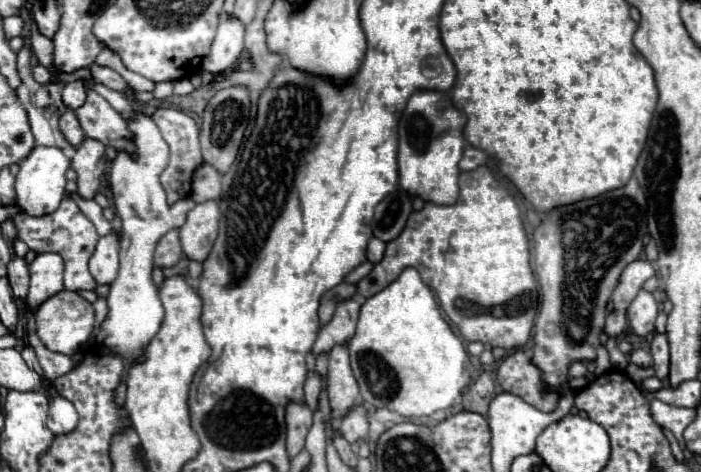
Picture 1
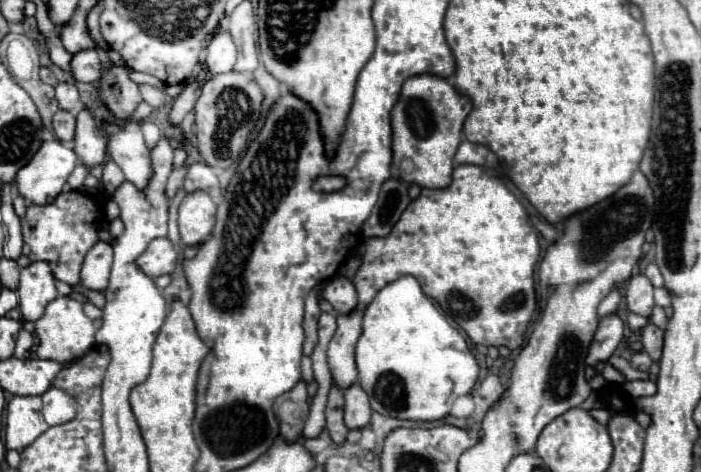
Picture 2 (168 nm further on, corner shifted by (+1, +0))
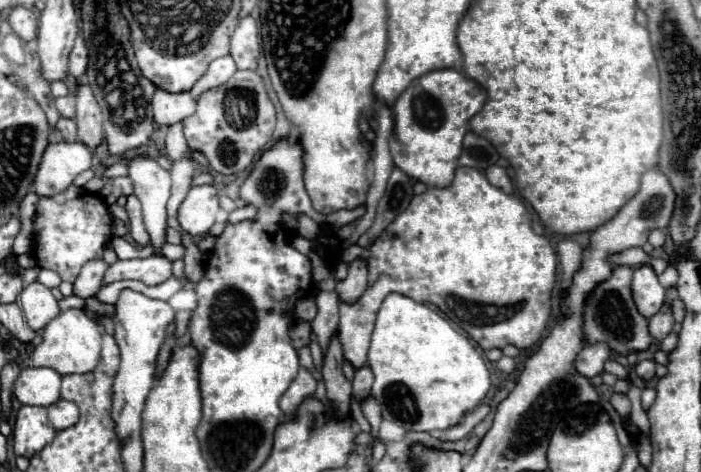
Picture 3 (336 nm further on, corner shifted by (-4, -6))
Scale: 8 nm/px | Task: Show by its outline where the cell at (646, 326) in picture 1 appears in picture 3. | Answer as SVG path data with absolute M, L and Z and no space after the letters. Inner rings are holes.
M643 265L633 271L633 301L645 319L651 319L665 303L665 289L659 285L655 271Z

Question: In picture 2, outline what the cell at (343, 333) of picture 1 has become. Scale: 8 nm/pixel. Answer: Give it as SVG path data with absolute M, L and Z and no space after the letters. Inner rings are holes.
M342 275L330 279L320 291L320 295L334 307L336 313L350 313L358 305L358 295L352 279Z

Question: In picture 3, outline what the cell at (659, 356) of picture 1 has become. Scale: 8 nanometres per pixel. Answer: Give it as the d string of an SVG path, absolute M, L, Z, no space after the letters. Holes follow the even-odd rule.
M667 305L661 307L661 311L657 315L653 315L649 319L649 333L655 341L663 341L665 335L673 329L673 315L671 315L671 309Z

